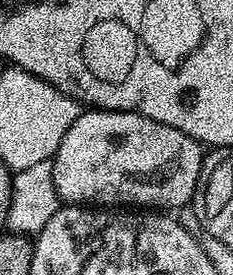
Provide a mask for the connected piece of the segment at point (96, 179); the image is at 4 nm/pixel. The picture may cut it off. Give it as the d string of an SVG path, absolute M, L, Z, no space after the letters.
M87 109L69 125L54 159L53 185L67 205L131 205L183 209L194 200L204 148L193 137L136 111Z

